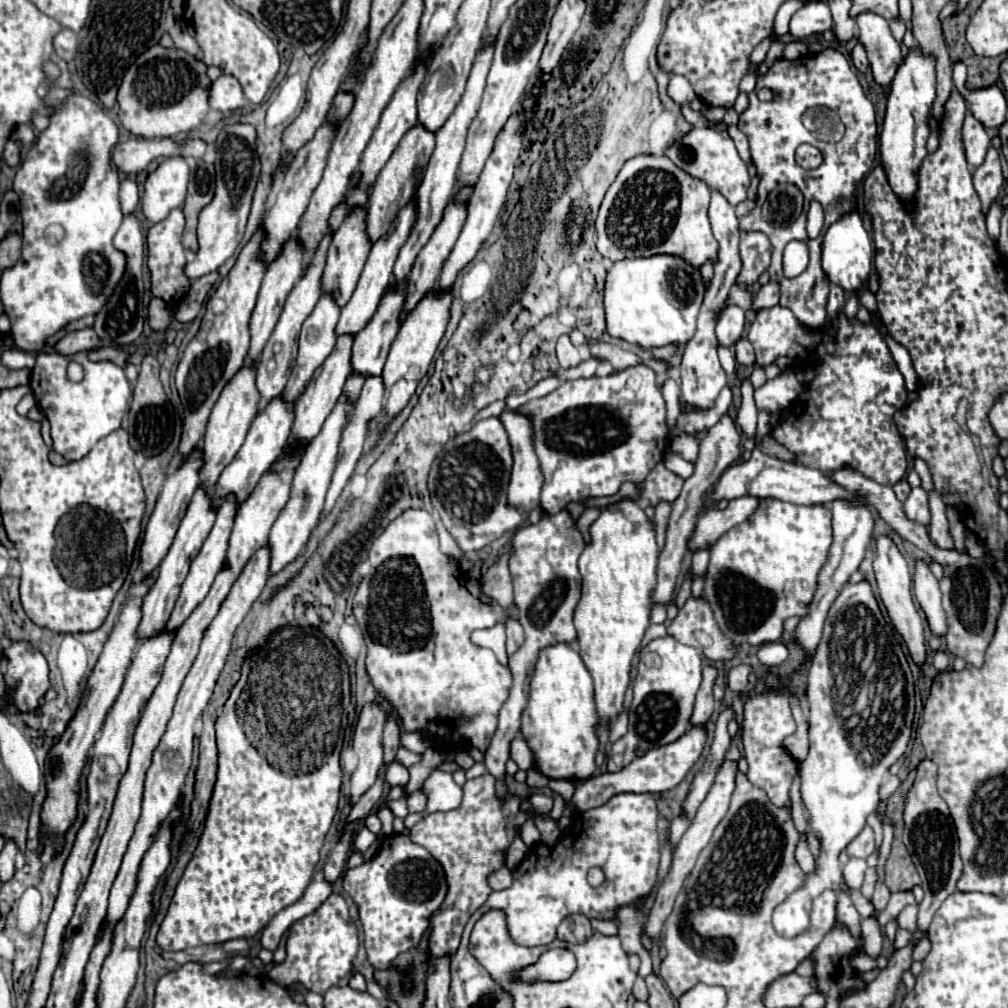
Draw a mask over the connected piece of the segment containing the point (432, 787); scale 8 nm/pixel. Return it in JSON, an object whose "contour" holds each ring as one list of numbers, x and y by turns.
{"contour":[[432,771,432,775,422,785,422,791,428,795,428,807,424,813,458,809,464,797,462,787,456,785,452,775,444,771]]}

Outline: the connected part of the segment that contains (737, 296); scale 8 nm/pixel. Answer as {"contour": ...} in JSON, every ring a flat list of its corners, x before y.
{"contour":[[734,283,734,287,730,289,730,297,728,297,728,301,726,301,726,305,730,305,730,301,734,301,738,307,742,307,744,311,748,311,752,305,752,301,754,301,754,293,750,293,750,289,748,287,744,287,744,285,738,285,738,283]]}

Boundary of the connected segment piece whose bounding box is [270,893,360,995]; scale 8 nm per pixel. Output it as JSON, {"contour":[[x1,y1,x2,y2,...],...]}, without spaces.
{"contour":[[332,893,312,915,292,925,292,937,286,941,286,961,284,965,276,965,270,979,286,987,292,983,302,983,310,991,324,995,354,969,358,945,358,929,348,913,348,905,340,895]]}

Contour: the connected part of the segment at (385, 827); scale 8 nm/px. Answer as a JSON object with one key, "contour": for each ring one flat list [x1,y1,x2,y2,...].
{"contour":[[378,807,378,811,376,811,376,815,380,817,380,821,382,821,382,831,380,831,380,835,384,835,384,837,388,837,388,835,392,835,394,833,394,829,392,829,392,821,394,821,394,815,392,815,392,811,388,809,388,807]]}

